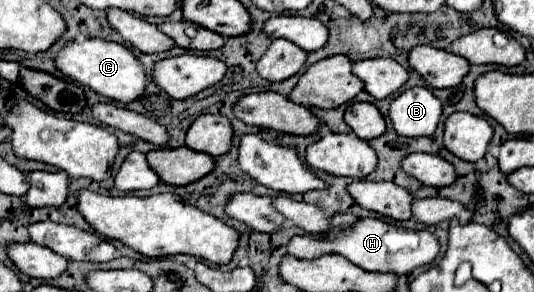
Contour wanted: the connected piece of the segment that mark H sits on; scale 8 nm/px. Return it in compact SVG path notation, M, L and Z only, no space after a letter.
M358 219L352 227L340 231L336 237L292 237L288 243L288 253L300 259L312 259L320 257L324 253L340 253L354 265L372 271L372 273L398 273L398 275L408 275L414 267L432 263L434 257L438 255L440 245L436 237L428 231L408 231L400 229L392 223L380 221L380 219Z

